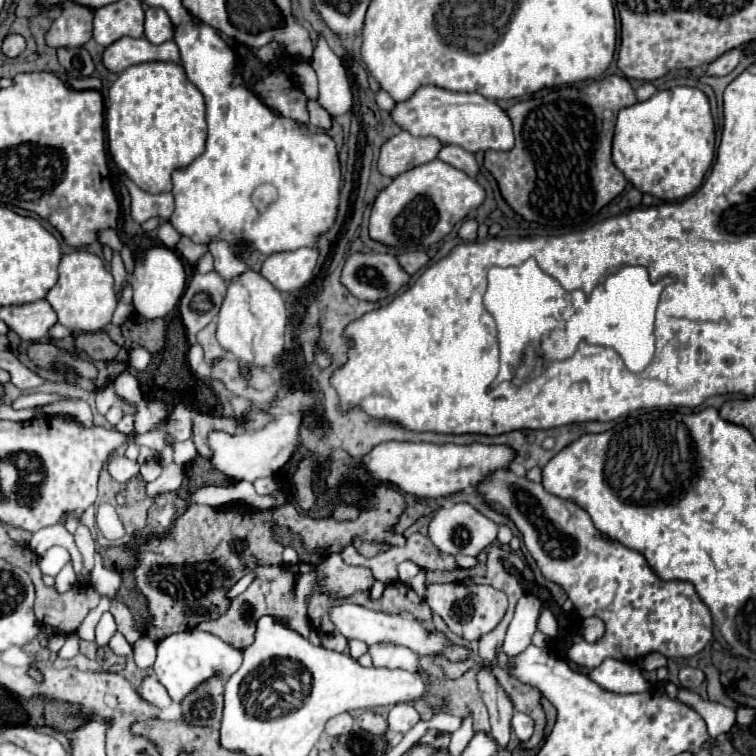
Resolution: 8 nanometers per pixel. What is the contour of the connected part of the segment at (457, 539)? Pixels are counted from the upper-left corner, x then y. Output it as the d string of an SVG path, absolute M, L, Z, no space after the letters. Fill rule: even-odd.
M458 502L448 508L440 508L434 512L432 522L428 526L428 536L436 544L440 552L446 554L464 554L464 556L478 556L486 546L490 546L496 540L498 534L498 524L494 524L490 518L480 514L474 506L466 502Z

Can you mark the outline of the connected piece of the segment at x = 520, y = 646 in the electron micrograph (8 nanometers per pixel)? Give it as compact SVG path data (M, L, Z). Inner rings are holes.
M525 593L520 598L502 646L506 656L514 658L531 644L542 604L542 601L533 594Z

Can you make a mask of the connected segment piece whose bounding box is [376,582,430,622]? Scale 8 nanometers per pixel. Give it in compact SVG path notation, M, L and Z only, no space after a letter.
M402 582L386 584L382 598L376 600L376 606L384 606L382 610L390 612L414 612L414 616L422 618L422 622L430 622L430 608L424 598Z

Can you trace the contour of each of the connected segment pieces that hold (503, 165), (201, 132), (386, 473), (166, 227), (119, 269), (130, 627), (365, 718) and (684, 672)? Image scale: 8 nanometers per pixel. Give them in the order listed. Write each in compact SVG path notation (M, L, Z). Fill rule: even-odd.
M606 76L602 80L586 82L586 84L574 84L574 86L562 86L556 90L550 90L546 94L526 98L522 102L516 102L508 116L514 124L516 134L516 146L510 152L486 152L484 166L492 172L492 176L500 184L500 192L504 200L528 222L538 222L542 226L554 228L558 232L572 232L572 230L584 230L594 224L596 214L600 208L604 208L612 198L616 198L626 188L624 174L614 166L610 156L610 134L606 132L604 138L604 110L610 110L618 114L620 108L632 106L636 102L636 94L626 78L620 76Z
M176 62L126 68L110 86L106 104L108 150L120 170L148 194L172 190L172 172L186 168L206 148L204 96Z
M386 442L376 446L364 462L364 468L378 480L392 482L406 494L418 498L448 498L464 488L476 488L488 474L508 470L516 450L510 446L490 444L426 444L426 442Z
M162 222L162 224L158 226L158 238L162 240L162 244L164 244L164 246L172 248L172 246L176 246L176 244L178 244L178 240L180 240L182 236L174 230L174 226L172 226L170 222Z
M118 252L112 254L112 274L114 274L114 280L116 280L118 286L120 286L120 284L124 282L124 278L126 278L126 270L124 270L124 264L122 264L122 258L120 258Z
M116 598L110 600L110 614L112 614L114 620L116 620L118 632L124 634L124 638L126 638L130 644L134 644L134 642L142 636L142 634L136 630L136 626L134 626L132 612L130 612L122 602L118 602Z
M364 710L358 718L356 718L356 724L362 728L362 730L368 730L372 734L384 734L386 732L386 720L372 712L372 710Z
M684 666L684 668L680 668L680 672L678 672L678 680L680 680L680 686L682 686L682 688L694 690L694 688L698 688L698 686L704 682L704 674L702 674L700 668Z

